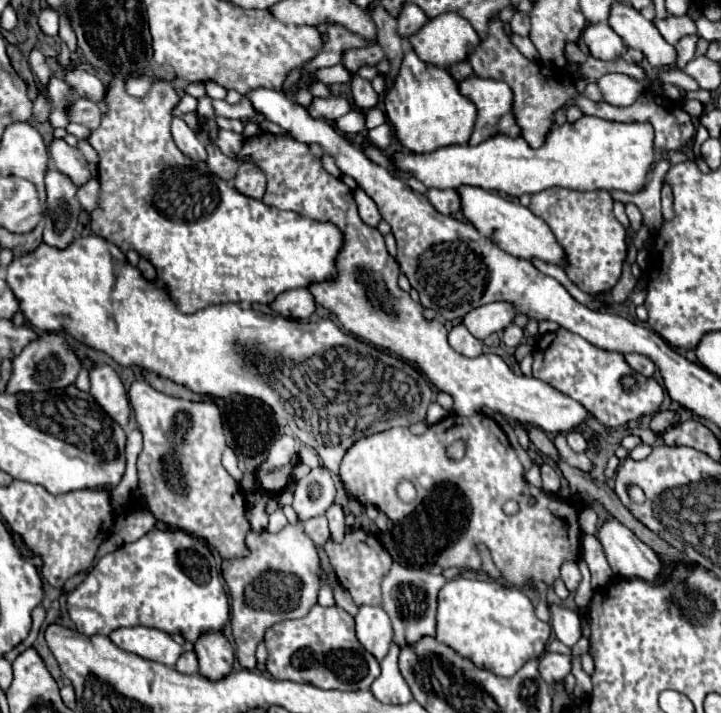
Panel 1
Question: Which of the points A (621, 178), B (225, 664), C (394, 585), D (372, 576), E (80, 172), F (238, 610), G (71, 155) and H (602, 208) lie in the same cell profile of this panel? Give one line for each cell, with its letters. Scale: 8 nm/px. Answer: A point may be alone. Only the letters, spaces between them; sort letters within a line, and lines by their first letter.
A
B
C
D
E G
F
H

